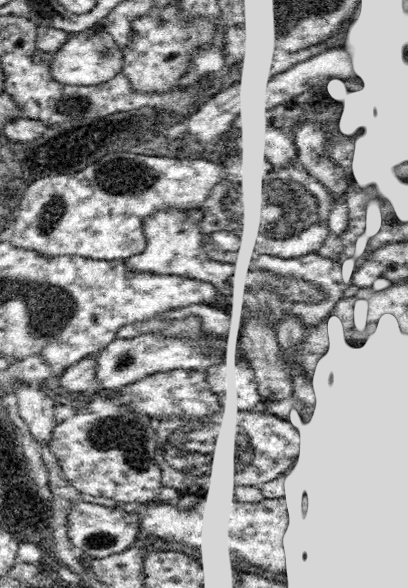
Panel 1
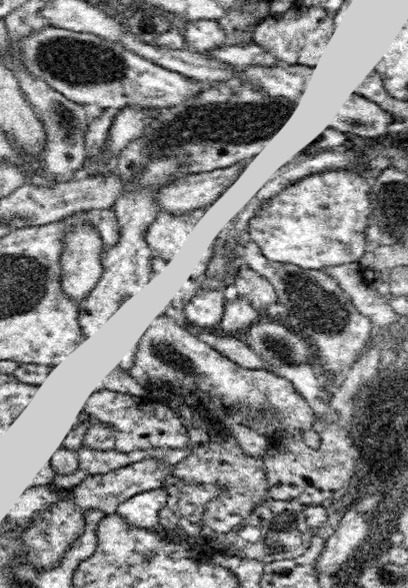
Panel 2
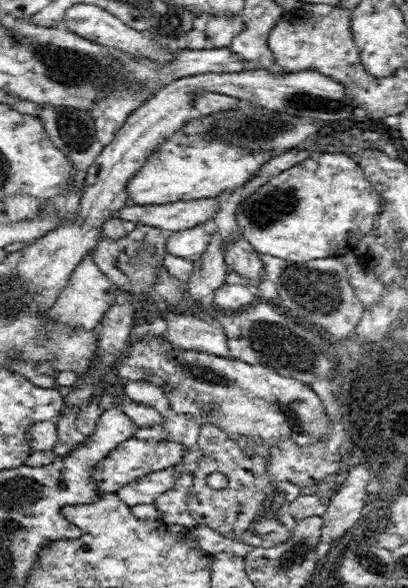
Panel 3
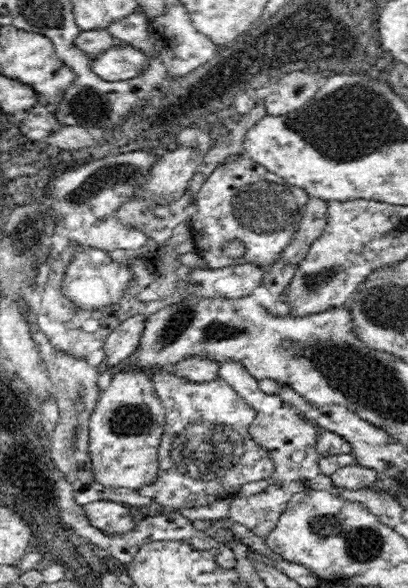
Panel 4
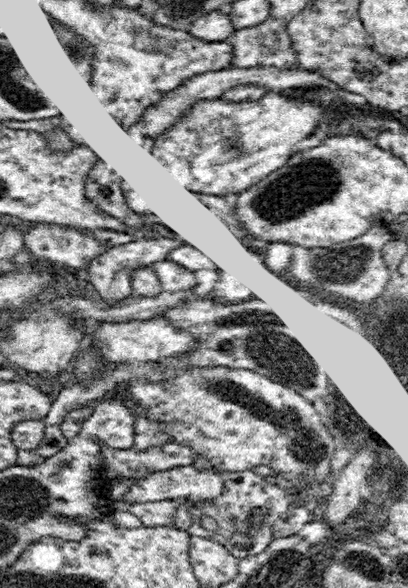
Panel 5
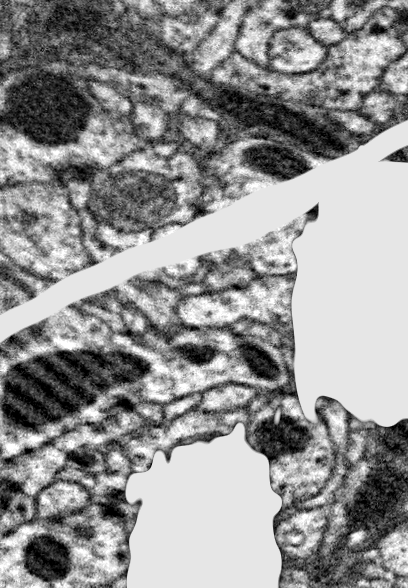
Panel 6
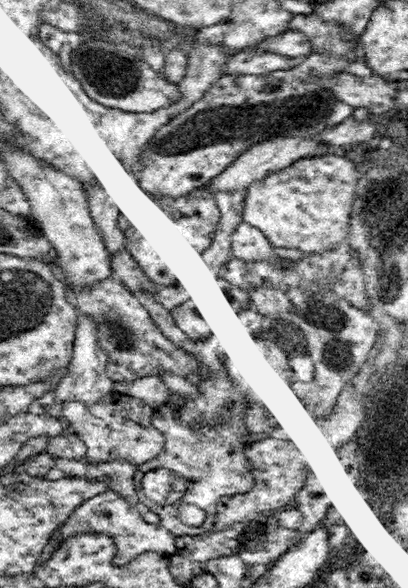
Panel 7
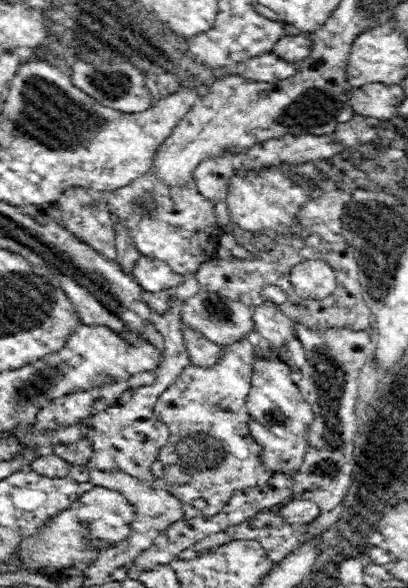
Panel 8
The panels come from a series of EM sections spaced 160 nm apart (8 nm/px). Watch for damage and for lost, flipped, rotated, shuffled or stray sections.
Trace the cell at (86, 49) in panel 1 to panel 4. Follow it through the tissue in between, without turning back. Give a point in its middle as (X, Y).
(121, 63)

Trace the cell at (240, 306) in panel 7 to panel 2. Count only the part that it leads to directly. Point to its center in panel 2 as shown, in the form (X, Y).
(206, 310)

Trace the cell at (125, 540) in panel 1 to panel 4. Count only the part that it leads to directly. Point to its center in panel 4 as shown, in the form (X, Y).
(112, 518)

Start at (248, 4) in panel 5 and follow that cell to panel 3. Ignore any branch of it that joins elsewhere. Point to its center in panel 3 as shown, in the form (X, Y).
(220, 31)

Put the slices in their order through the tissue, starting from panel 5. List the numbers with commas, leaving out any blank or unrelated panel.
5, 3, 2, 7, 8, 4, 6, 1

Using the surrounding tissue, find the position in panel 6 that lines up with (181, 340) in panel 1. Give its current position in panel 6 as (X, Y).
(223, 357)

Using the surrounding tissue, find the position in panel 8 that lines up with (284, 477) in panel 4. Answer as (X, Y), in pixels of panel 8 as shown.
(123, 477)

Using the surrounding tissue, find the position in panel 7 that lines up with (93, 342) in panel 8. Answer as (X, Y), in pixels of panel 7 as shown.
(83, 350)

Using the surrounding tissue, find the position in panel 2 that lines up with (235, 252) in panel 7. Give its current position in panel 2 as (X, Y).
(233, 264)

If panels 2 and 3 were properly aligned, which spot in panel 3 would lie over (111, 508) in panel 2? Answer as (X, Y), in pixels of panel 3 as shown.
(96, 496)

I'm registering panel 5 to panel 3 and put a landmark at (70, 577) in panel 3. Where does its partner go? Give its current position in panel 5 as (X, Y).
(65, 581)

